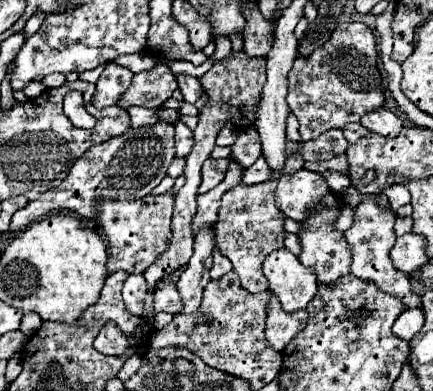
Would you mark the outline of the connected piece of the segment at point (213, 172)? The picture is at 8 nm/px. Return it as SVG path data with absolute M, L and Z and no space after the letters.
M206 159L202 165L202 185L200 185L200 193L206 193L208 189L216 187L222 179L224 173L228 169L230 159Z

